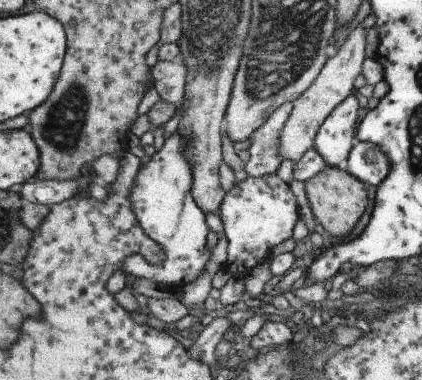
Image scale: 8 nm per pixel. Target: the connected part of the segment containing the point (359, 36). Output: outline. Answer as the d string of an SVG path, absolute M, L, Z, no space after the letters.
M363 24L351 33L342 47L330 55L326 64L321 68L316 80L294 102L293 109L280 135L280 152L284 159L300 160L304 152L314 144L318 129L333 108L338 106L354 90L354 79L361 74L362 62L366 58L364 53L367 29Z

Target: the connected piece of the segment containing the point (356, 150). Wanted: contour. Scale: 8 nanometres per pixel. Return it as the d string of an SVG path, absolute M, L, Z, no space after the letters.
M356 141L343 167L367 186L378 186L389 175L391 164L374 143Z

